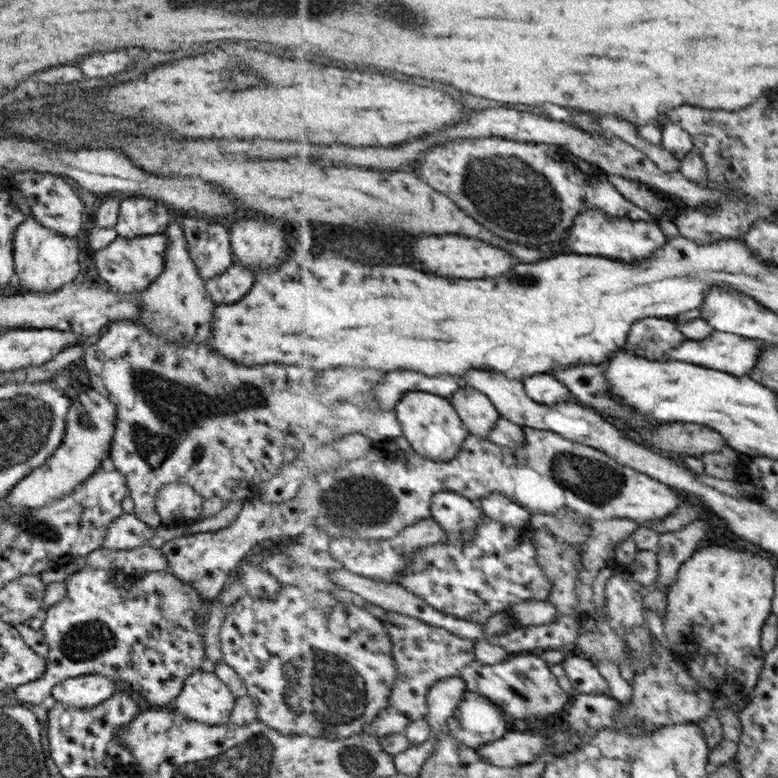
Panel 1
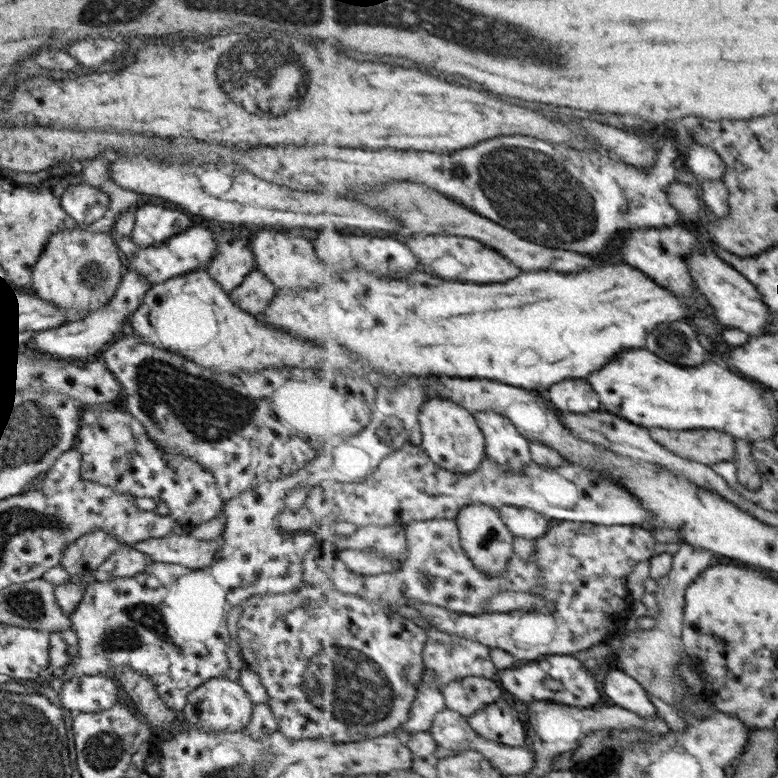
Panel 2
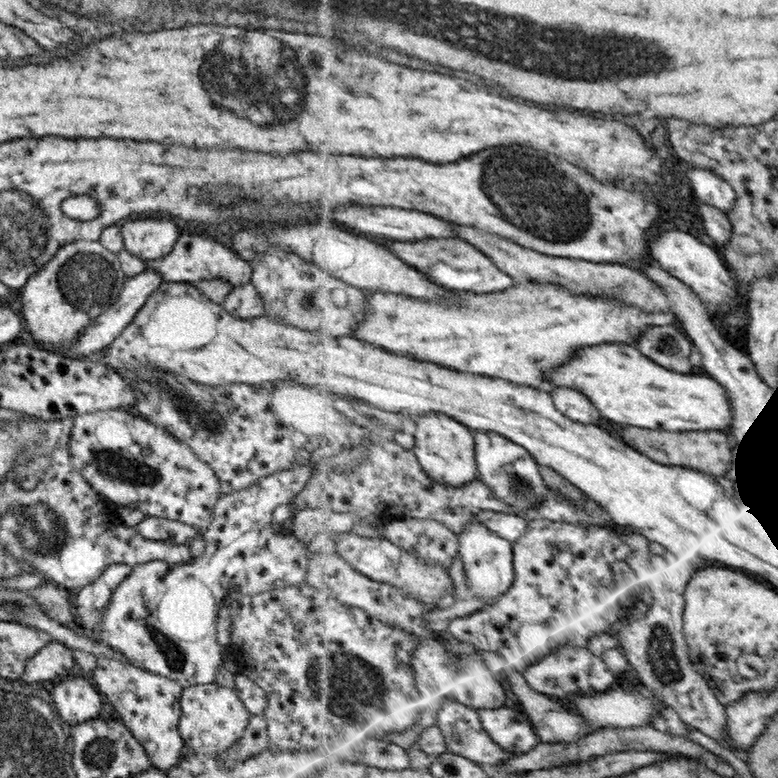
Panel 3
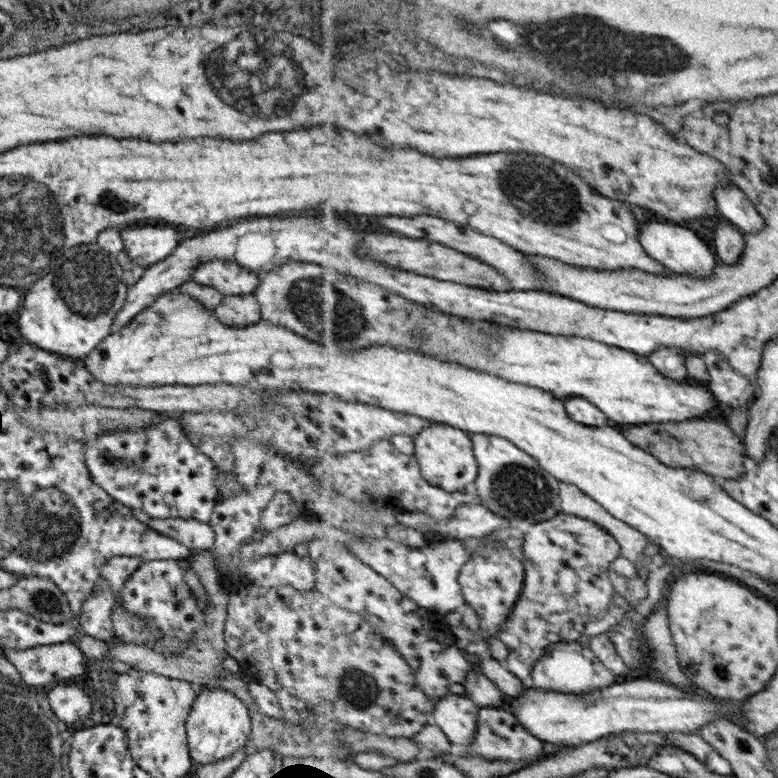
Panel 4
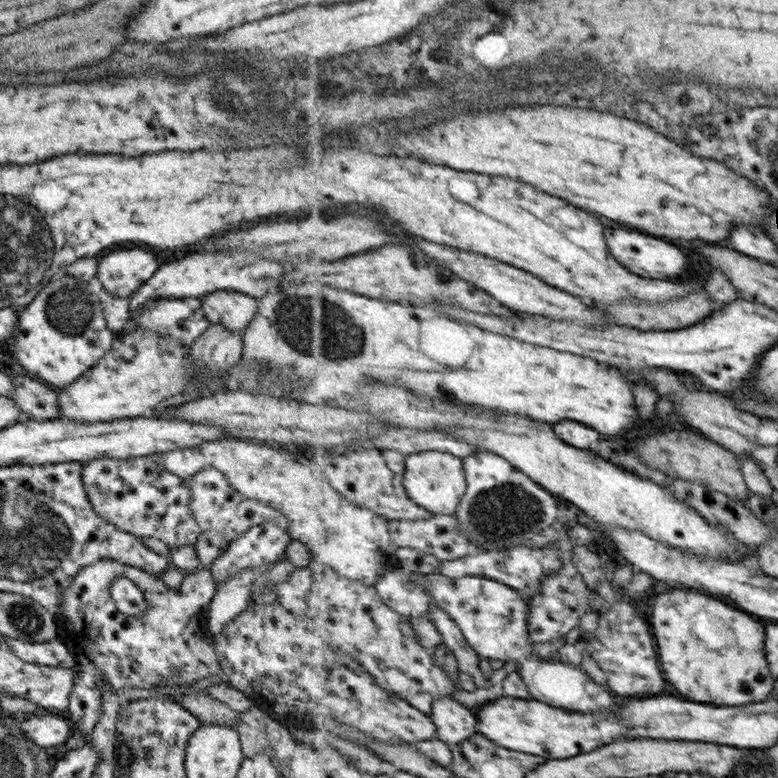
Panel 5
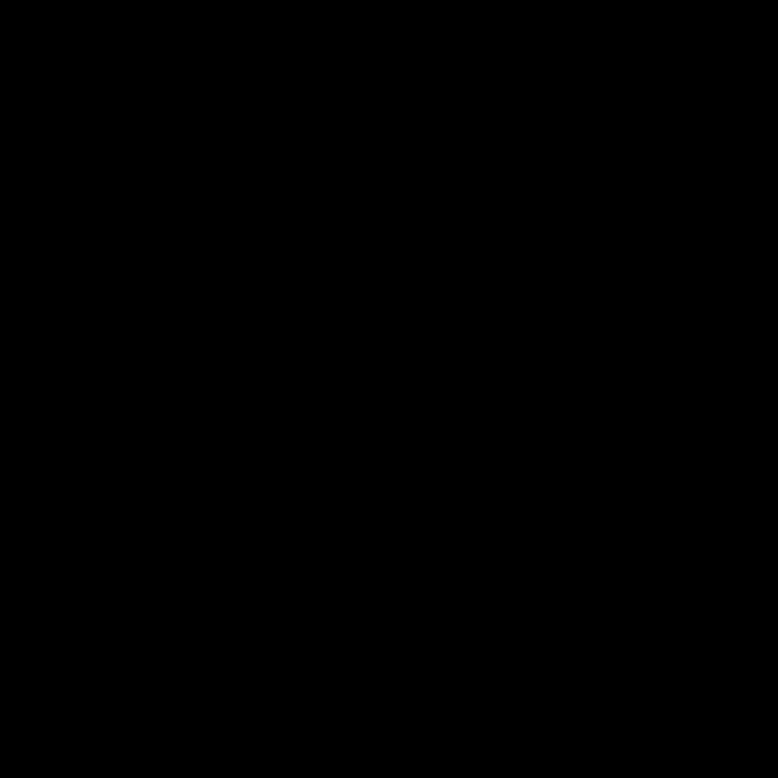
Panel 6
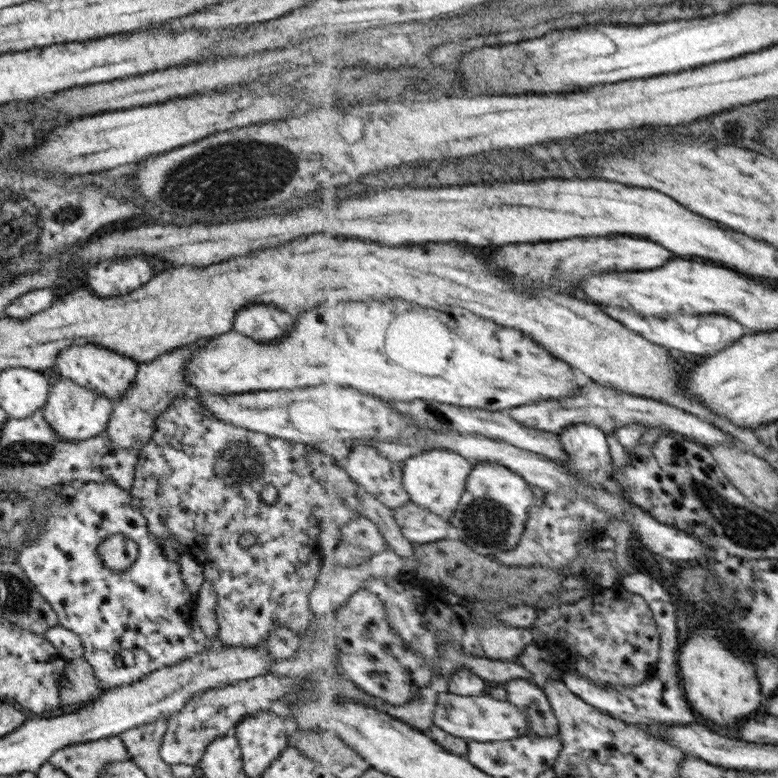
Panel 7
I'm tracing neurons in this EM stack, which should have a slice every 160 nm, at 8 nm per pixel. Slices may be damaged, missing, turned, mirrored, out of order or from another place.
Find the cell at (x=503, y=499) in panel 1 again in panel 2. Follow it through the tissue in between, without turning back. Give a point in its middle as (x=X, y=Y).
(x=524, y=522)

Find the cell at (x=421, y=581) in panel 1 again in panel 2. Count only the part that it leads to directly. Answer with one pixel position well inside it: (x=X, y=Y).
(x=439, y=572)

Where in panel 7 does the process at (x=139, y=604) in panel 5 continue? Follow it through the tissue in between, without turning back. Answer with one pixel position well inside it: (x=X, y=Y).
(x=117, y=553)

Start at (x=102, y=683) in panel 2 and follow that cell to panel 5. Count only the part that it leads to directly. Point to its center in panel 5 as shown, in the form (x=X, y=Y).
(x=47, y=732)

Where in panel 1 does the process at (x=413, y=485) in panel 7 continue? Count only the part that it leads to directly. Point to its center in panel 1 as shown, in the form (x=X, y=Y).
(x=431, y=424)

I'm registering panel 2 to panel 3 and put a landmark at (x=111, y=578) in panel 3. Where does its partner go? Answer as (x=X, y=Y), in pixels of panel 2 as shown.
(x=115, y=576)

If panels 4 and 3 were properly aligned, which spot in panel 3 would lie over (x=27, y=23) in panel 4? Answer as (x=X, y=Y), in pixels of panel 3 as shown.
(x=23, y=25)

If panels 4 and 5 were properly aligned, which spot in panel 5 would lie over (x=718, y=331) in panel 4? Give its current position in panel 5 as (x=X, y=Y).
(x=706, y=343)

